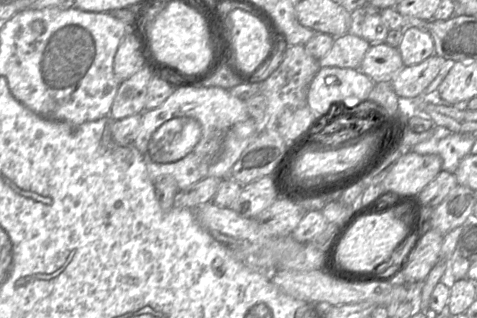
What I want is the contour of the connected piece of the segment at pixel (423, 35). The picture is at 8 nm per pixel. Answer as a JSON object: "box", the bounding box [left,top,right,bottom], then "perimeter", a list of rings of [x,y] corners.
{"box":[398,25,435,66],"perimeter":[[[408,25],[398,47],[405,66],[421,63],[435,54],[435,47],[430,33],[416,25]]]}

